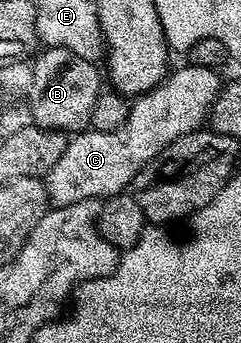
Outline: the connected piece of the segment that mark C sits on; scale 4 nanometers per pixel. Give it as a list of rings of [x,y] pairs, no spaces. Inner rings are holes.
[[[184,64],[181,70],[175,70],[173,69],[153,90],[147,90],[131,103],[129,116],[126,117],[126,122],[120,128],[113,131],[96,131],[88,128],[77,133],[69,141],[66,152],[62,152],[58,164],[54,164],[54,168],[50,168],[46,176],[48,200],[53,207],[78,204],[78,200],[90,200],[91,198],[103,200],[115,194],[125,193],[131,187],[134,176],[138,176],[140,169],[150,160],[154,160],[158,152],[174,144],[174,140],[201,129],[208,122],[208,114],[212,110],[212,105],[222,85],[219,73],[210,68],[191,64]]]

